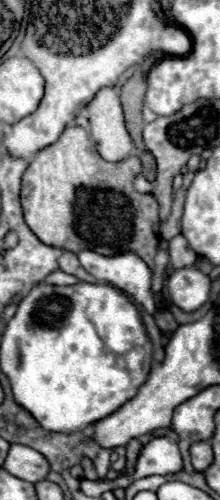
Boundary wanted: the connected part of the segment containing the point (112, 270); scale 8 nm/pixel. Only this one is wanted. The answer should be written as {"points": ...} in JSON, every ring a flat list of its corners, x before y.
{"points":[[82,250,78,254,80,264,96,280,118,286,120,290,132,294,138,304,144,306,148,314,154,316,154,292,152,292,152,270,134,252,124,252,120,256,100,256,92,250]]}

